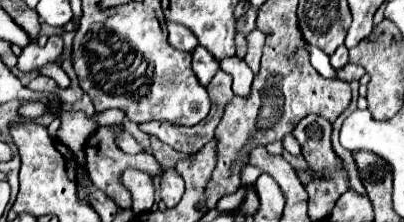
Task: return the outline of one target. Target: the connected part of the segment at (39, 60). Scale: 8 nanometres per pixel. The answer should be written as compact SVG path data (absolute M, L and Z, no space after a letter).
M59 35L49 37L45 47L39 47L37 43L29 43L23 53L19 55L19 69L21 71L37 71L47 63L53 63L59 59L63 51L63 39Z

